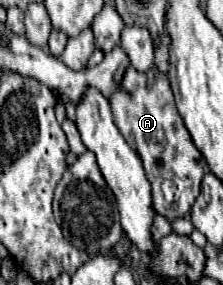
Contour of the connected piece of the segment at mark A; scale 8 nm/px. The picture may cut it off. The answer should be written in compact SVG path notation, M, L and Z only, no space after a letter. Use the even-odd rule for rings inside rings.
M129 67L121 87L109 99L113 109L113 119L125 137L125 141L137 151L143 161L145 173L153 185L153 207L157 213L167 219L177 219L185 215L185 209L179 209L179 203L167 203L161 191L161 183L169 177L191 179L191 197L199 195L199 183L205 175L207 161L201 151L193 145L193 139L175 107L173 93L167 77L159 69L149 69L147 73L139 73L135 67ZM195 187L195 189L193 189Z

